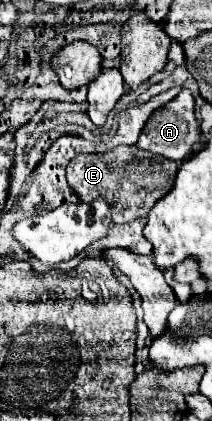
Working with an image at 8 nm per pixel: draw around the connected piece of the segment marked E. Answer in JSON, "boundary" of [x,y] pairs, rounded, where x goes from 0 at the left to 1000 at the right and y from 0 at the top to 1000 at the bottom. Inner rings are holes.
{"boundary":[[[561,344],[486,366],[373,366],[335,390],[316,390],[316,432],[382,475],[429,480],[448,470],[495,470],[524,489],[571,494],[571,523],[533,527],[618,527],[637,518],[693,513],[722,485],[807,451],[835,413],[835,385],[792,375],[656,356],[646,347]]]}

